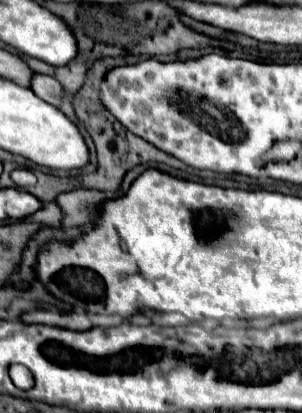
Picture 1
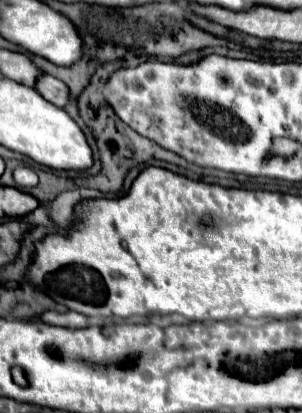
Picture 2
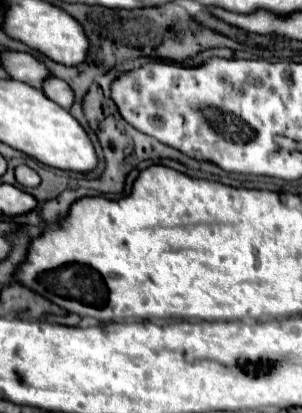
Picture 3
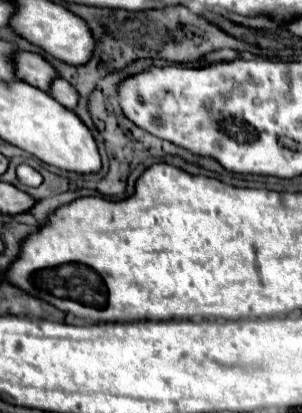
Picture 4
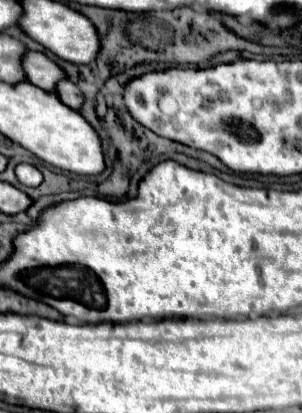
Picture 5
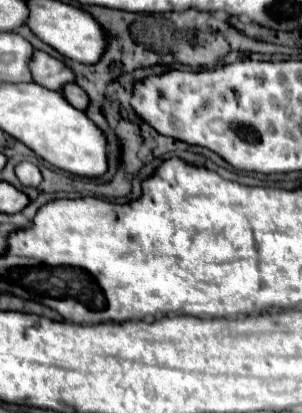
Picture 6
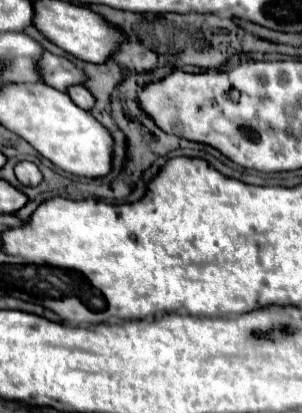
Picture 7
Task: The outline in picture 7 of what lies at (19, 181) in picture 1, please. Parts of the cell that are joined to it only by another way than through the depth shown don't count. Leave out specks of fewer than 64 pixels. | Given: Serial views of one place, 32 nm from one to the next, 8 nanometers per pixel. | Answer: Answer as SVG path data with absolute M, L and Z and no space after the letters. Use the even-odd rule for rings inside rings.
M18 162L16 166L16 178L24 184L24 186L38 186L42 182L42 172L38 170L38 166L34 162Z

